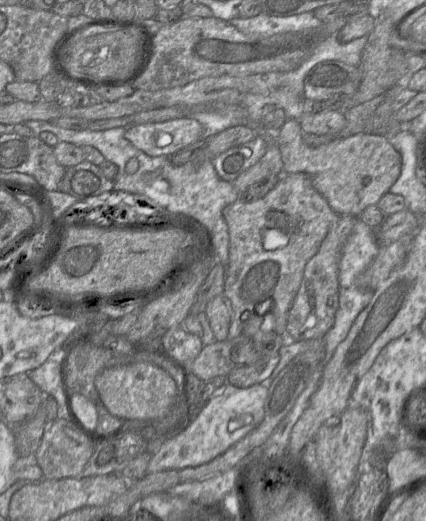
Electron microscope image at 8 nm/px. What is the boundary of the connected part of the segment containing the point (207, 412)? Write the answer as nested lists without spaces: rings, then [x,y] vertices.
[[[227,382],[225,386],[215,391],[214,397],[200,411],[197,417],[187,425],[181,434],[162,443],[158,452],[151,457],[147,467],[147,474],[200,466],[223,454],[262,422],[267,395],[268,388],[262,384],[255,384],[248,388],[238,388]]]

